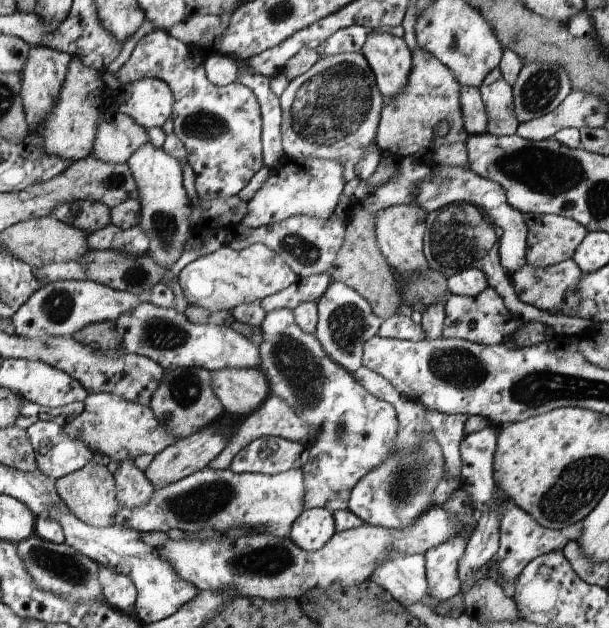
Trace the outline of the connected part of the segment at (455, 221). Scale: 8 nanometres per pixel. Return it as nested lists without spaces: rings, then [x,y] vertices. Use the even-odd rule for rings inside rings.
[[[453,203],[435,214],[428,214],[422,250],[428,260],[428,266],[443,273],[447,279],[465,269],[481,269],[489,286],[493,287],[499,296],[502,296],[502,299],[506,301],[506,307],[521,323],[544,322],[547,326],[551,325],[553,329],[557,330],[559,335],[581,335],[593,325],[593,320],[565,314],[550,314],[519,300],[511,281],[511,275],[507,273],[500,261],[498,251],[500,237],[496,233],[496,227],[481,213],[480,209],[468,203]]]

